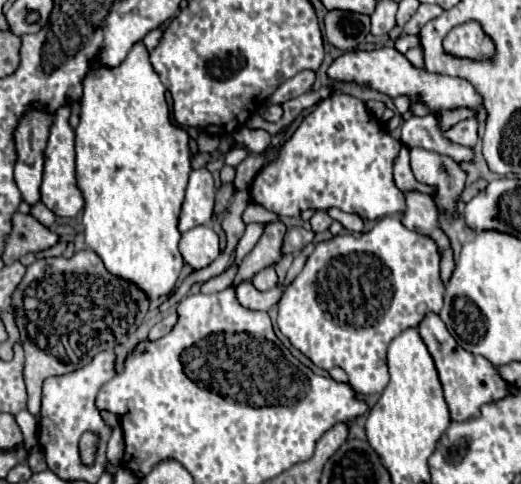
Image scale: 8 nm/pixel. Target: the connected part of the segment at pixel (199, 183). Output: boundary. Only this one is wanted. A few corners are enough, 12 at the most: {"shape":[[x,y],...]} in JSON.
{"shape":[[208,168],[192,170],[180,232],[210,222],[216,186]]}

